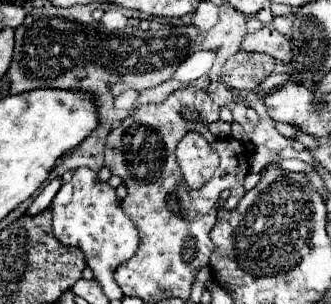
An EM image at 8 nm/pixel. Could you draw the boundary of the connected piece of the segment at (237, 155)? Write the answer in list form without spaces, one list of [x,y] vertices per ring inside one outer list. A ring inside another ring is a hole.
[[[235,138],[213,140],[211,144],[221,158],[217,176],[223,180],[217,180],[217,184],[223,182],[223,190],[229,190],[225,210],[233,210],[237,202],[243,198],[241,190],[243,190],[243,178],[249,172],[249,158],[245,156],[245,146]]]

